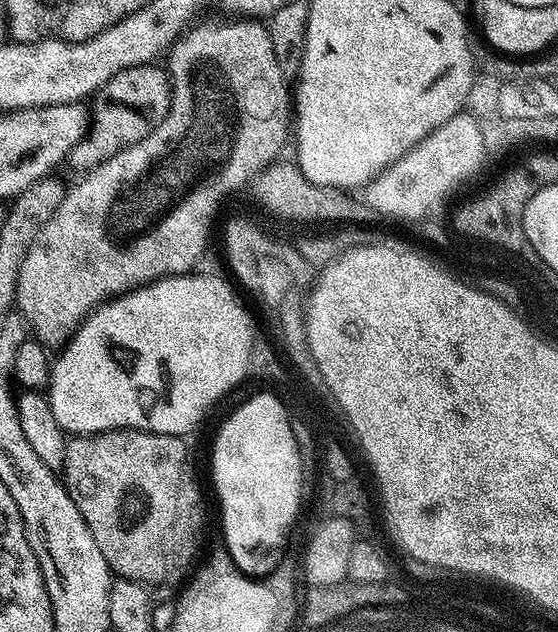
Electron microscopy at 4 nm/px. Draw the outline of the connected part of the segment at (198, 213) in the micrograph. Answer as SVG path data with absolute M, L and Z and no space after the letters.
M231 17L230 22L202 22L191 25L182 37L170 47L168 59L168 75L171 88L171 106L163 122L146 138L132 143L116 152L114 156L89 173L83 173L79 182L67 189L64 200L60 200L60 208L52 212L52 220L40 228L40 236L32 240L32 248L28 248L28 256L24 256L24 264L20 264L20 276L16 284L16 310L26 317L33 337L47 348L61 348L76 333L78 326L86 315L111 298L118 298L130 290L138 290L141 286L155 282L158 278L171 278L174 274L189 274L202 258L206 250L206 241L210 238L210 225L218 214L218 202L234 194L242 185L249 183L257 174L266 169L279 157L282 145L287 145L292 134L292 90L286 82L280 64L276 64L276 52L272 52L272 36L269 29L261 21L252 18Z

